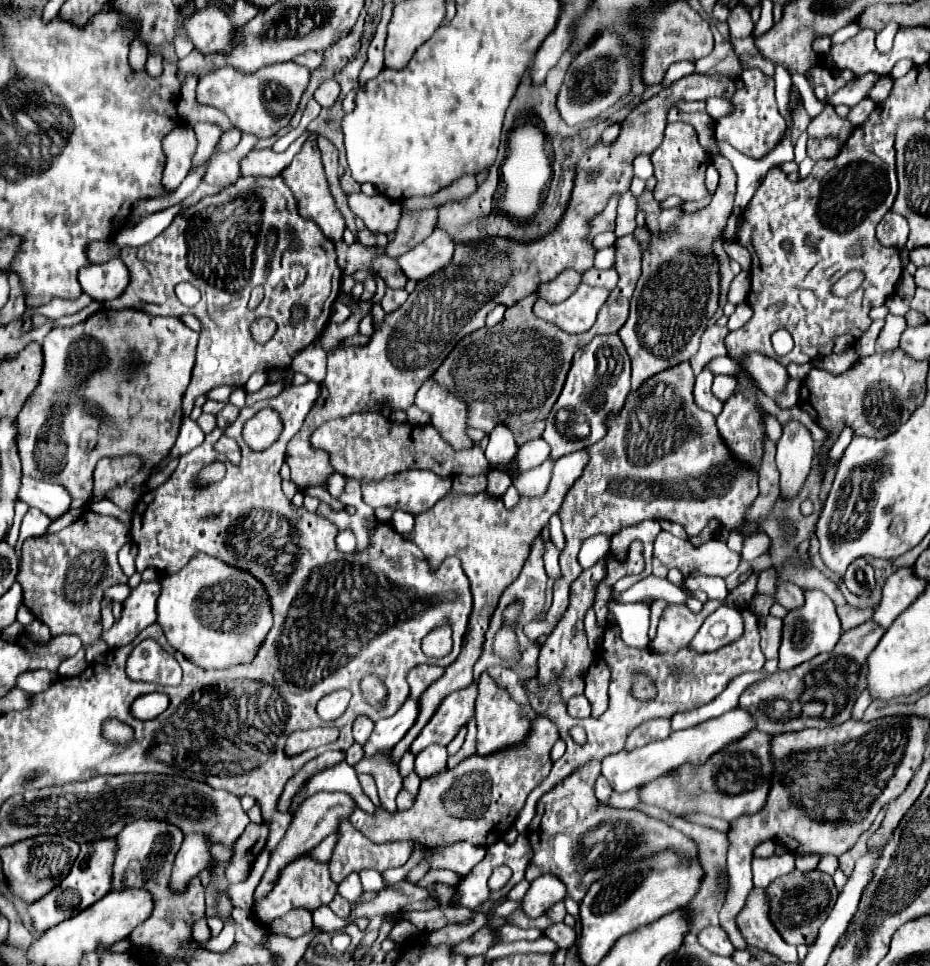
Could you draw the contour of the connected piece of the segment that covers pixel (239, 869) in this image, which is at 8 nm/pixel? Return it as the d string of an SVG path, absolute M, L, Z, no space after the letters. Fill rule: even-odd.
M249 823L239 841L235 843L235 855L225 869L225 877L229 883L239 883L245 881L257 855L263 851L267 841L267 825L255 825Z

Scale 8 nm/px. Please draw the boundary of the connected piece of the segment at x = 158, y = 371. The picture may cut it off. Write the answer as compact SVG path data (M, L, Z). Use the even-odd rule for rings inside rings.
M103 309L79 325L51 329L43 343L43 373L35 391L31 393L17 417L17 447L23 475L63 485L73 499L91 501L91 497L95 497L93 471L97 461L103 457L137 455L141 459L139 473L127 479L123 485L103 493L103 499L115 503L119 509L133 511L139 499L139 487L147 481L149 473L169 457L177 441L183 419L181 399L191 381L197 339L199 335L187 329L181 319L155 317L141 309ZM131 357L137 357L141 361L141 369L137 373L125 371L129 369Z

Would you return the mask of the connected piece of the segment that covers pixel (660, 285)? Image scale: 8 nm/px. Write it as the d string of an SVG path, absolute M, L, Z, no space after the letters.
M715 155L713 165L719 171L719 187L707 207L685 213L669 233L655 233L649 229L635 229L633 235L641 247L641 277L631 297L631 313L627 323L619 329L619 337L631 359L631 391L641 387L649 377L689 361L697 349L709 319L719 307L719 261L713 253L713 241L721 237L721 229L733 211L735 199L735 171L731 163Z

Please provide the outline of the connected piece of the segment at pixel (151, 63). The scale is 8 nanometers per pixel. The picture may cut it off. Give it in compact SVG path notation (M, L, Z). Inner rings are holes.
M149 53L147 63L145 63L145 71L151 75L159 75L161 73L161 61L163 61L163 57L159 53Z

